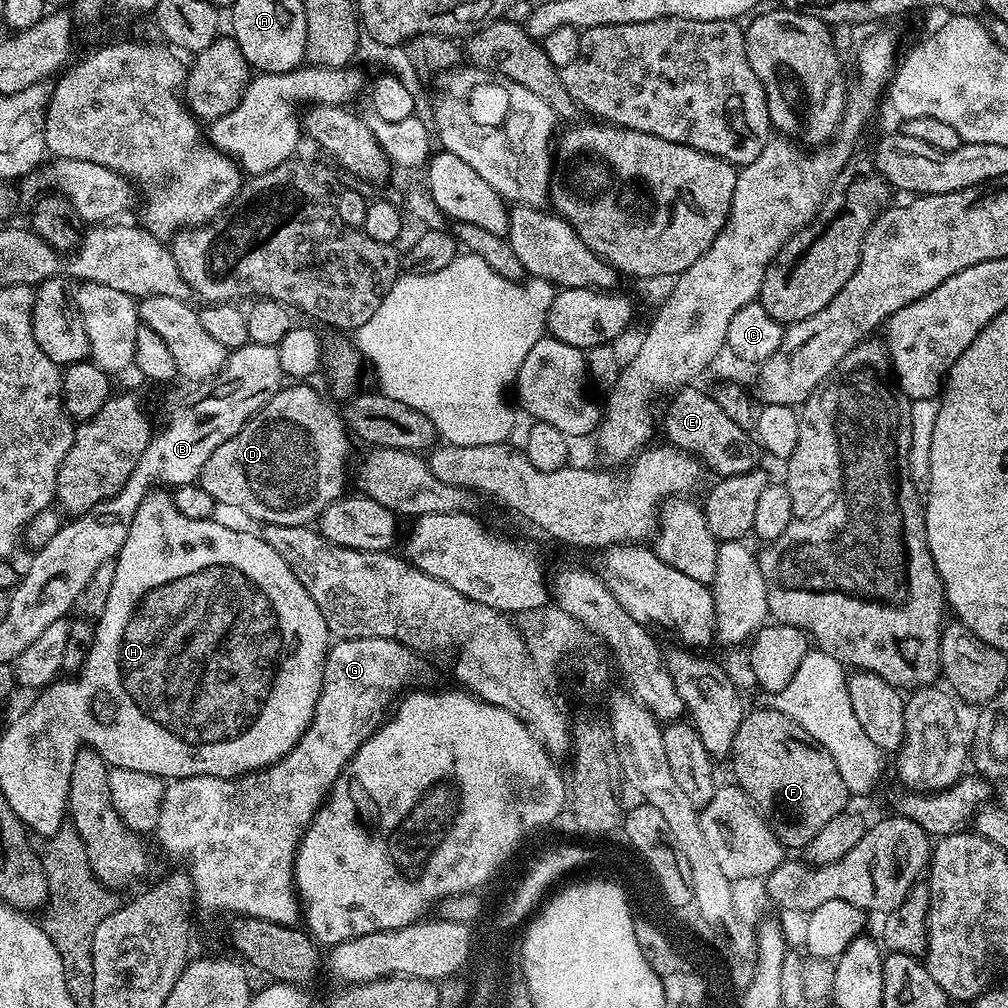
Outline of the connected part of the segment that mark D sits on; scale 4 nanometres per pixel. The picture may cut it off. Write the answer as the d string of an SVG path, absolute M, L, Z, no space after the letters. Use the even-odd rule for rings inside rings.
M292 382L281 387L280 391L274 394L274 398L270 398L270 402L266 402L266 406L262 406L262 410L258 410L258 414L254 414L254 418L250 418L250 422L246 422L246 426L242 426L238 434L234 434L234 438L222 442L222 446L218 446L214 454L210 454L210 459L207 460L198 483L214 497L217 505L224 507L225 504L228 508L237 508L238 511L245 512L250 519L260 520L261 525L308 526L319 521L322 510L326 510L326 506L330 506L332 502L345 495L347 488L344 487L350 484L350 476L348 480L348 451L352 448L351 442L348 441L350 432L345 425L343 415L339 411L335 412L310 385L311 383L308 382Z

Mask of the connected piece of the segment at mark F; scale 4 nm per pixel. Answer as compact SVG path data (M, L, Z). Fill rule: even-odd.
M768 706L758 712L749 711L744 721L738 726L738 734L734 734L734 746L730 757L735 783L748 796L753 806L765 820L771 823L773 831L785 849L802 850L830 822L830 818L838 818L840 812L849 807L850 794L846 790L846 782L842 782L842 774L838 774L838 766L834 766L834 758L816 741L811 740L786 714Z

